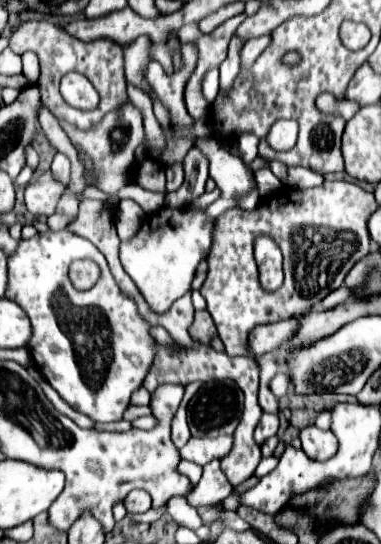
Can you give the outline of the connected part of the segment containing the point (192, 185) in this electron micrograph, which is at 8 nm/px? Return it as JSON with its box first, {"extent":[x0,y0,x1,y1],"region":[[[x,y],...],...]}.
{"extent":[165,146,209,208],"region":[[[193,146],[187,152],[187,156],[183,158],[183,170],[185,179],[182,186],[165,196],[165,206],[167,207],[182,208],[205,192],[205,182],[209,178],[209,160],[201,152],[201,148]]]}

